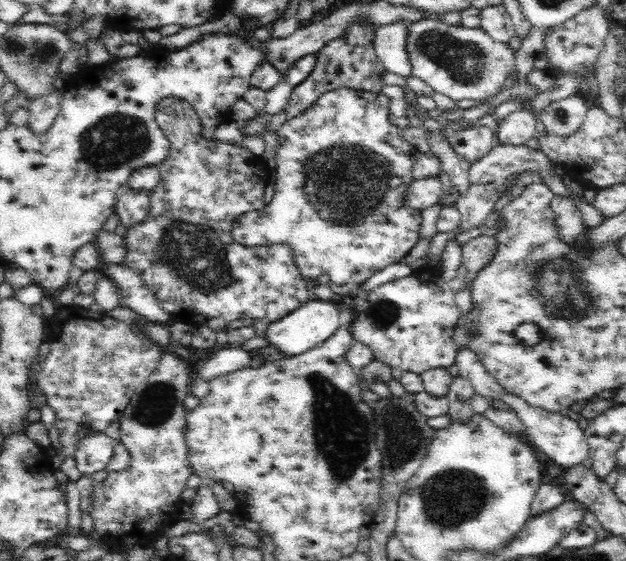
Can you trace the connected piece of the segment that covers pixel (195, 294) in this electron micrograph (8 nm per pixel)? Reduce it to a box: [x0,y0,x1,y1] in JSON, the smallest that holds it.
[122,97,311,333]

